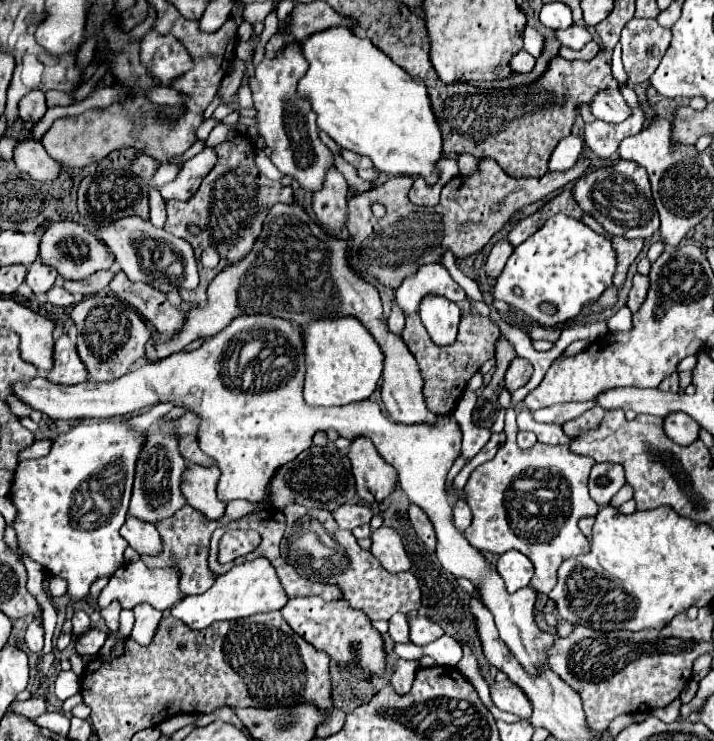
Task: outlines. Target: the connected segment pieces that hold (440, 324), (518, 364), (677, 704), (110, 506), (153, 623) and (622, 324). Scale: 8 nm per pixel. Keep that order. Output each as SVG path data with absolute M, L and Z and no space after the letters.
M428 296L426 300L422 300L422 308L418 310L418 314L434 344L446 346L456 340L458 322L460 322L458 304L442 296Z
M516 358L506 372L506 390L516 392L530 380L530 376L532 376L532 364L524 358Z
M677 698L668 707L664 709L653 710L652 713L654 713L655 716L658 716L658 718L663 722L671 723L678 719L680 714L680 707L681 707L681 701L679 698Z
M124 422L78 424L66 434L58 434L52 438L52 448L48 456L24 460L14 472L10 500L18 508L18 518L14 522L18 542L32 560L42 564L50 574L60 576L68 582L68 596L72 598L72 602L84 602L90 592L90 584L96 578L110 576L124 564L122 554L128 544L126 540L122 540L118 530L128 514L134 464L138 460L142 444L146 444L146 432L136 430Z
M138 604L134 608L134 614L136 614L136 624L134 624L134 630L132 630L132 638L138 642L138 644L150 644L154 634L156 634L156 628L162 620L162 612L152 608L150 604Z
M622 306L610 320L608 320L608 328L612 332L626 332L632 328L632 312L628 306Z

